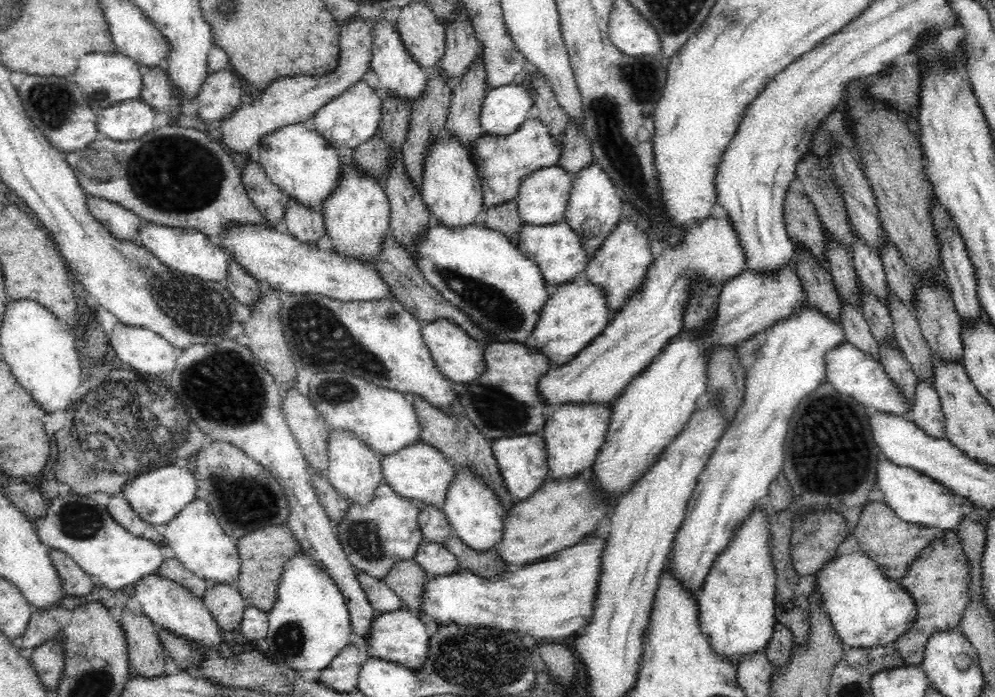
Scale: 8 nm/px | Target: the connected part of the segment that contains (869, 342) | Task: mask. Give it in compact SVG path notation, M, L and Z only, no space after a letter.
M842 301L840 319L846 342L863 352L870 353L878 361L880 347L878 347L878 342L872 335L866 319L859 312L859 308L855 308L847 301Z

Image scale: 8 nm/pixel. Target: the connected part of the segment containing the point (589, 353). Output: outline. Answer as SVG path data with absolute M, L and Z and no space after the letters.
M708 216L700 225L684 232L680 240L673 246L666 246L650 263L646 271L644 283L634 292L628 303L612 314L611 321L600 335L592 340L589 346L580 351L570 362L548 369L537 383L537 396L548 404L568 405L610 405L623 390L636 378L664 349L682 332L682 316L687 316L688 305L695 296L695 288L699 285L706 287L723 287L728 282L738 278L749 268L746 251L740 243L740 234L734 227L730 217L718 219Z

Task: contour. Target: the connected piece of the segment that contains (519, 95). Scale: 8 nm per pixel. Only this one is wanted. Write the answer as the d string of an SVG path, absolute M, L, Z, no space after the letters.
M522 85L492 87L485 94L478 119L486 135L498 137L512 134L521 125L534 105L533 94Z

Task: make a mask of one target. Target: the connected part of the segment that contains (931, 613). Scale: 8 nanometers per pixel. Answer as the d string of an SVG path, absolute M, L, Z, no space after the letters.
M957 529L946 532L946 537L934 539L921 551L900 578L901 588L908 592L917 609L917 614L908 630L893 643L897 656L908 665L920 666L929 635L937 629L958 626L961 612L968 603L968 564L961 549Z

